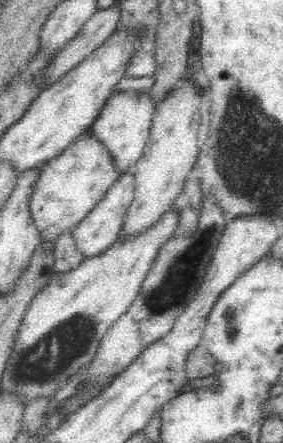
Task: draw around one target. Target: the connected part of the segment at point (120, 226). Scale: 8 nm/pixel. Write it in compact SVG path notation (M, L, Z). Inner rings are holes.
M127 171L123 174L119 181L115 181L115 185L111 186L111 190L105 194L105 197L91 210L83 221L69 230L70 236L73 238L73 245L79 251L84 259L99 256L104 250L107 250L115 241L121 238L125 228L125 220L127 220L127 211L134 200L134 174Z

